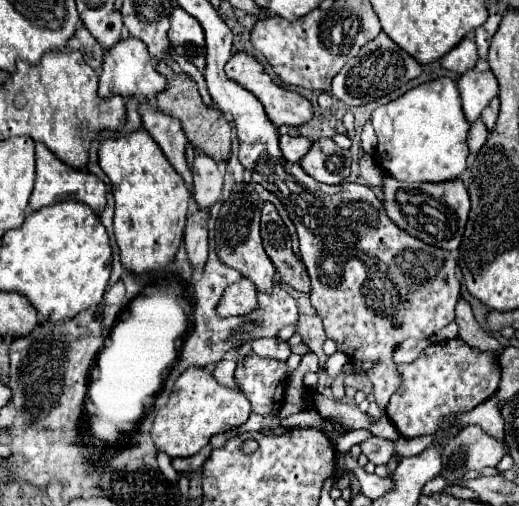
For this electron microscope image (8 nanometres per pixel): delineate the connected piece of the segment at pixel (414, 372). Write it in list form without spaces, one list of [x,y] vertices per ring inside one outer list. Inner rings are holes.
[[[460,338],[428,346],[414,362],[398,364],[398,372],[402,382],[390,398],[386,416],[404,438],[434,434],[444,416],[474,410],[498,390],[500,382],[500,366],[496,356],[474,350]]]

